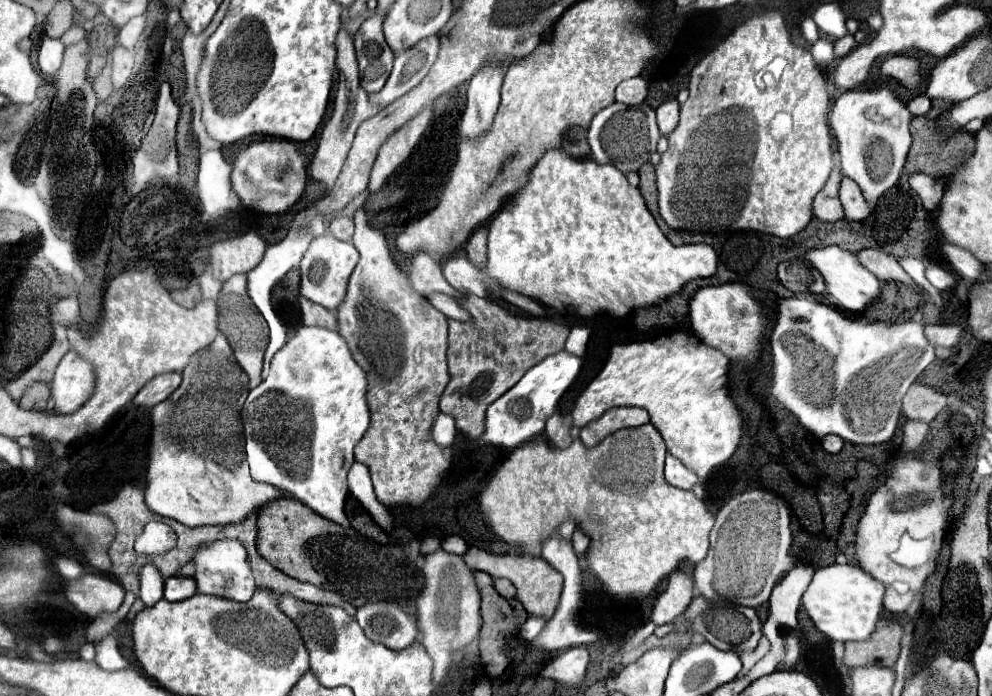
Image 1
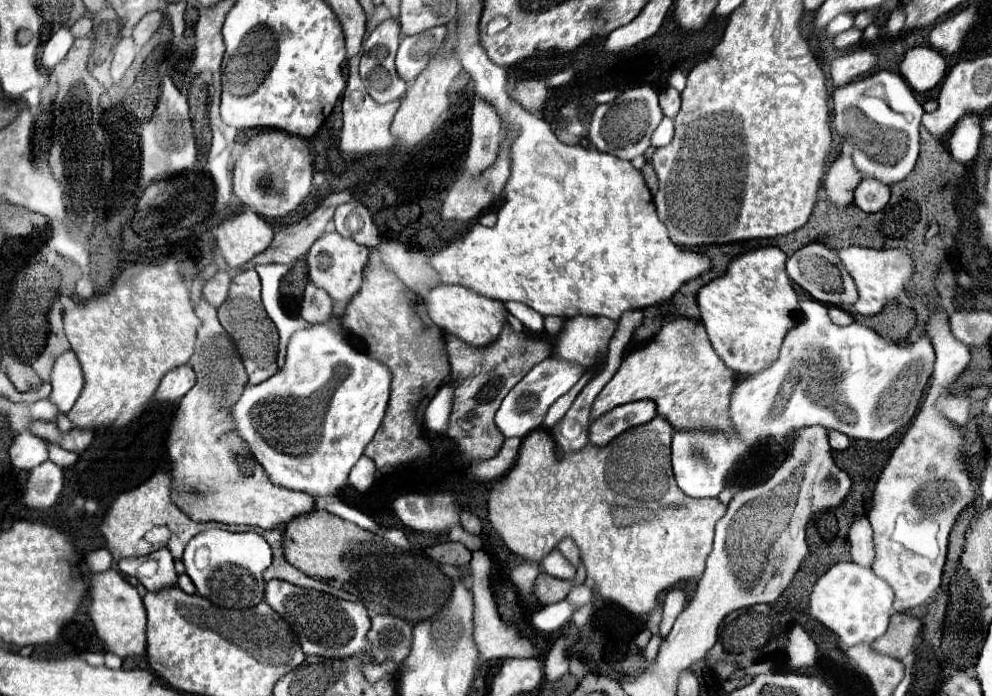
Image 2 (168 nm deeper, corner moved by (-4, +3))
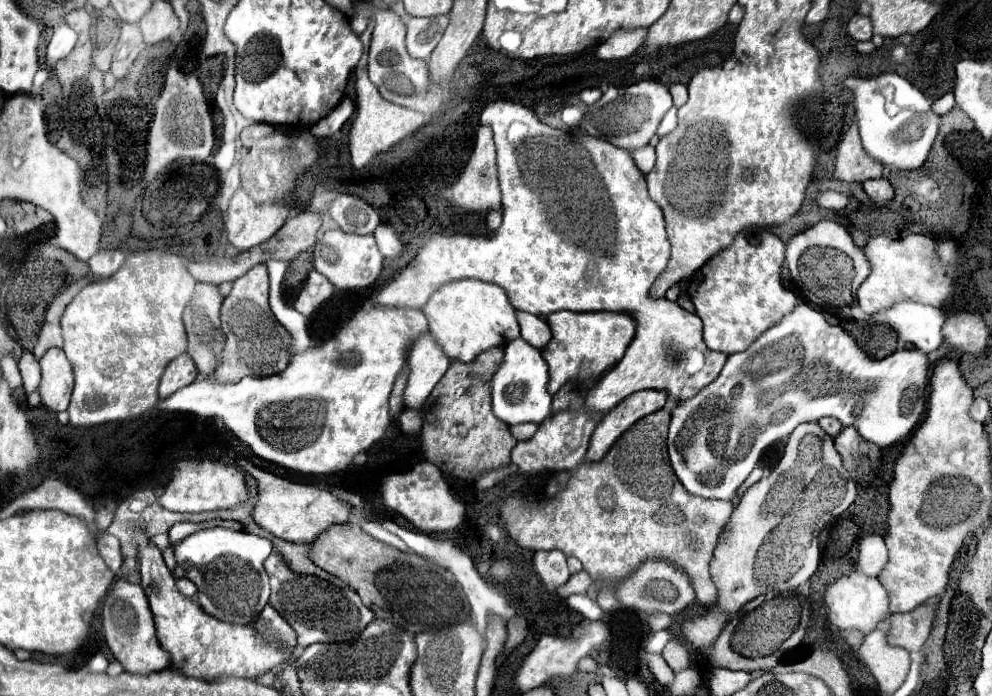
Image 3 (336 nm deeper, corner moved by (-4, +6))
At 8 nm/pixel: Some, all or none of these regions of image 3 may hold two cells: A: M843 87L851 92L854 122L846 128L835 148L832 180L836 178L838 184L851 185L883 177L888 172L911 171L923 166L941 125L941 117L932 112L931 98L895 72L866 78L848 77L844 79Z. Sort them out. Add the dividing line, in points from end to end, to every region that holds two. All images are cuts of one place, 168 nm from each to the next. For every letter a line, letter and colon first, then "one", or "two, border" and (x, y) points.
A: two, border (853, 122), (856, 124), (862, 150), (877, 161), (886, 172)

